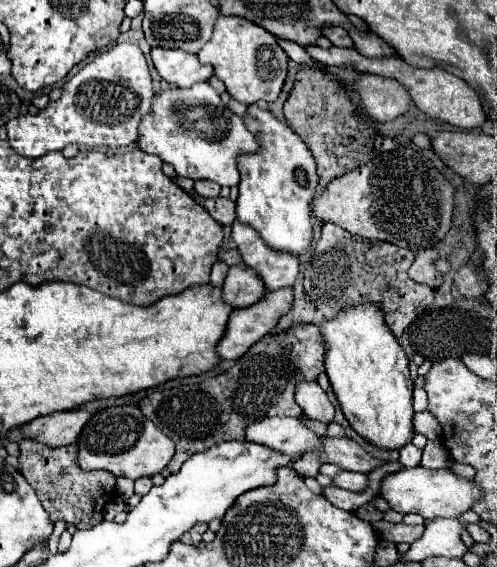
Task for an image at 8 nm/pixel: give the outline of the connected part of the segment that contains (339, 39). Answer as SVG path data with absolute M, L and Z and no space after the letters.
M328 27L328 29L324 29L324 37L328 37L332 41L332 45L336 45L336 47L354 47L348 31L342 29L342 27Z

